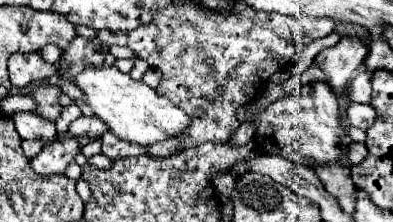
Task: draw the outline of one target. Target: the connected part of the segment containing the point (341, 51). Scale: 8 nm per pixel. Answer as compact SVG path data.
M343 36L335 46L329 48L329 58L323 58L323 68L329 70L329 84L333 92L343 92L341 86L347 86L351 74L363 64L369 48L367 42L359 36Z

